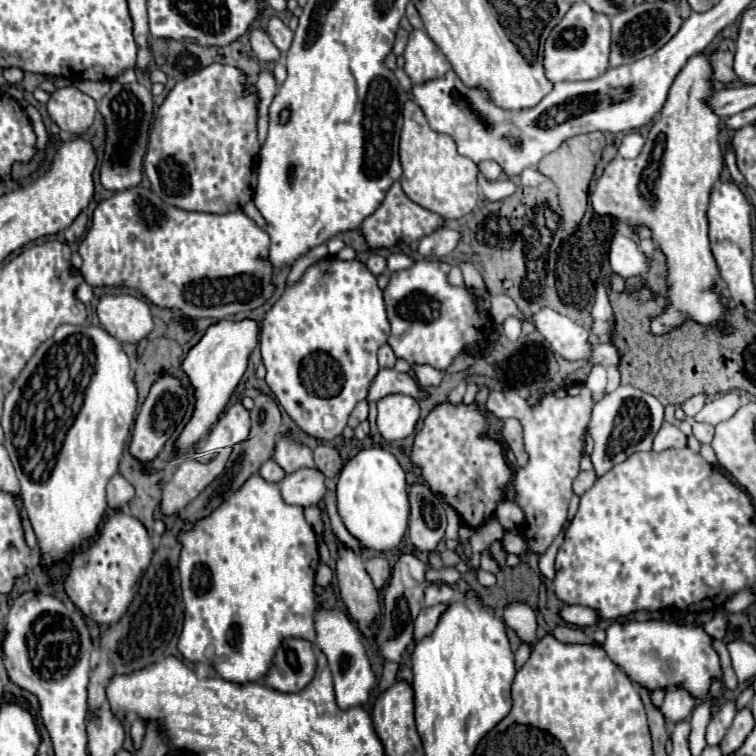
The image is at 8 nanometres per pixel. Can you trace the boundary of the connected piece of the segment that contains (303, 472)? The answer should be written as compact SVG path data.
M299 469L291 475L285 475L285 479L279 483L279 491L285 503L309 507L317 505L323 499L325 483L323 473L315 469Z

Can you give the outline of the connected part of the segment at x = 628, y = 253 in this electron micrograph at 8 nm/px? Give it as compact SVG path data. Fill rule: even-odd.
M625 235L613 237L611 249L609 249L609 261L611 261L611 269L623 279L645 275L651 265L651 261L645 257L639 245Z

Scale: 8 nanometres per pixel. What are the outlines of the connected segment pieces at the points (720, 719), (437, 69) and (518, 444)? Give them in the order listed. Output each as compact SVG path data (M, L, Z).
M725 701L713 715L711 725L707 727L707 745L719 745L719 741L733 723L733 717L735 717L735 701Z
M415 29L409 35L409 43L405 47L403 57L405 57L405 73L411 77L413 85L437 79L451 69L447 57L435 47L429 35L419 29Z
M505 419L503 427L501 427L501 439L515 453L517 463L525 465L527 463L527 455L523 451L523 435L521 435L521 425L519 425L517 419Z

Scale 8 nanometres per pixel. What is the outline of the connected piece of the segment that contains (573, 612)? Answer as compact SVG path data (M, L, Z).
M573 605L573 607L563 607L561 609L561 617L567 621L567 623L573 623L577 627L587 627L587 625L595 625L599 623L599 617L593 609L587 609L587 607L579 607L579 605Z

